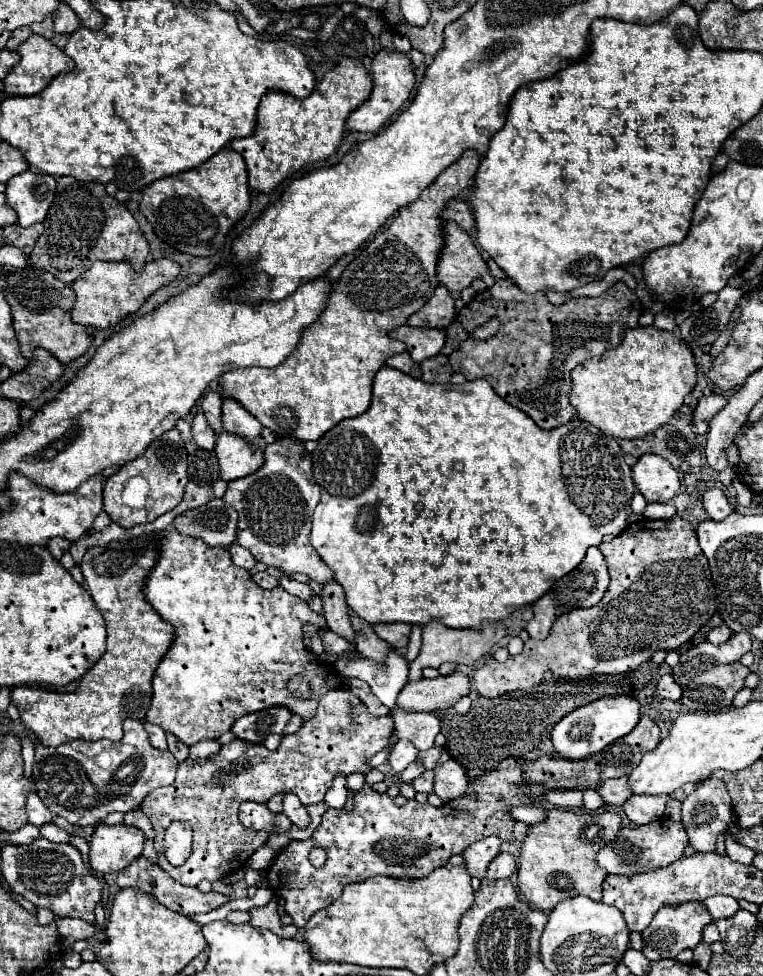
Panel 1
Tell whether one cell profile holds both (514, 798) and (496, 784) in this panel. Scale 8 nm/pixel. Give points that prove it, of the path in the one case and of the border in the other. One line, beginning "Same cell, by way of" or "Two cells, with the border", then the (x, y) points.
Same cell, by way of (513, 800)

